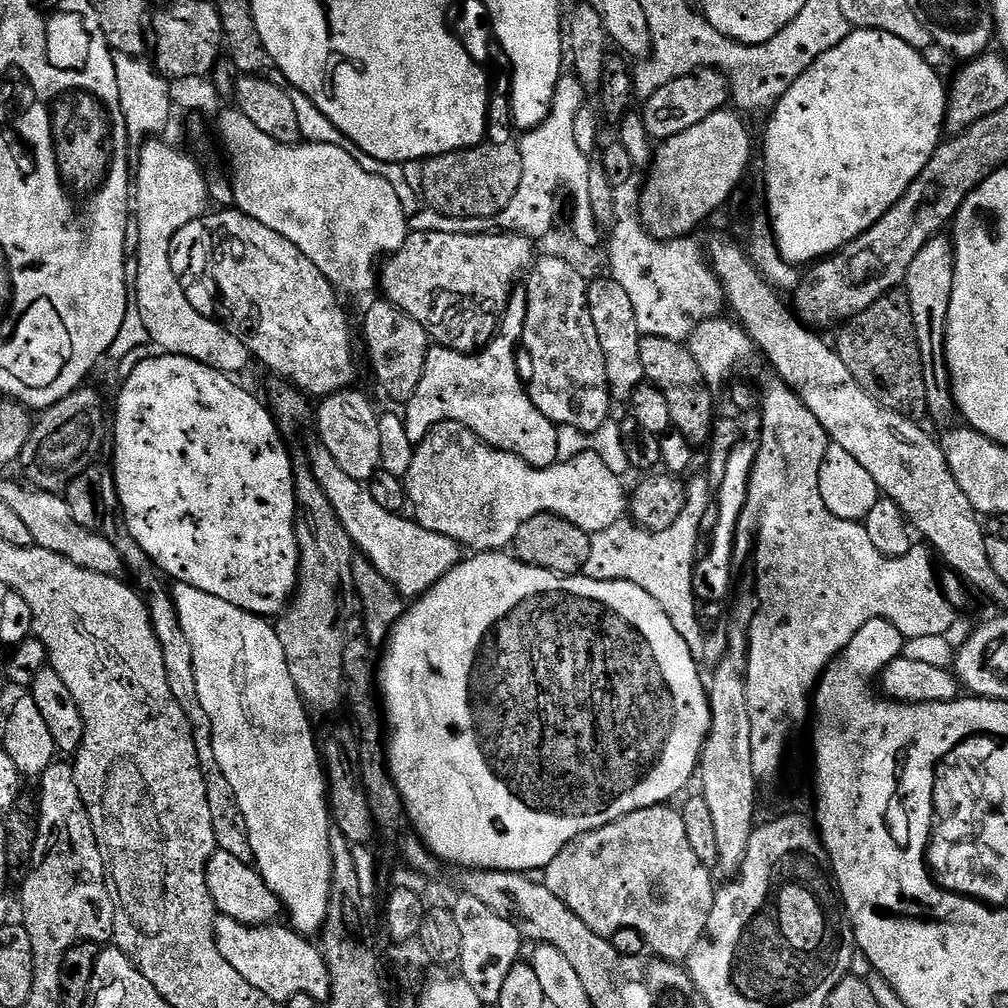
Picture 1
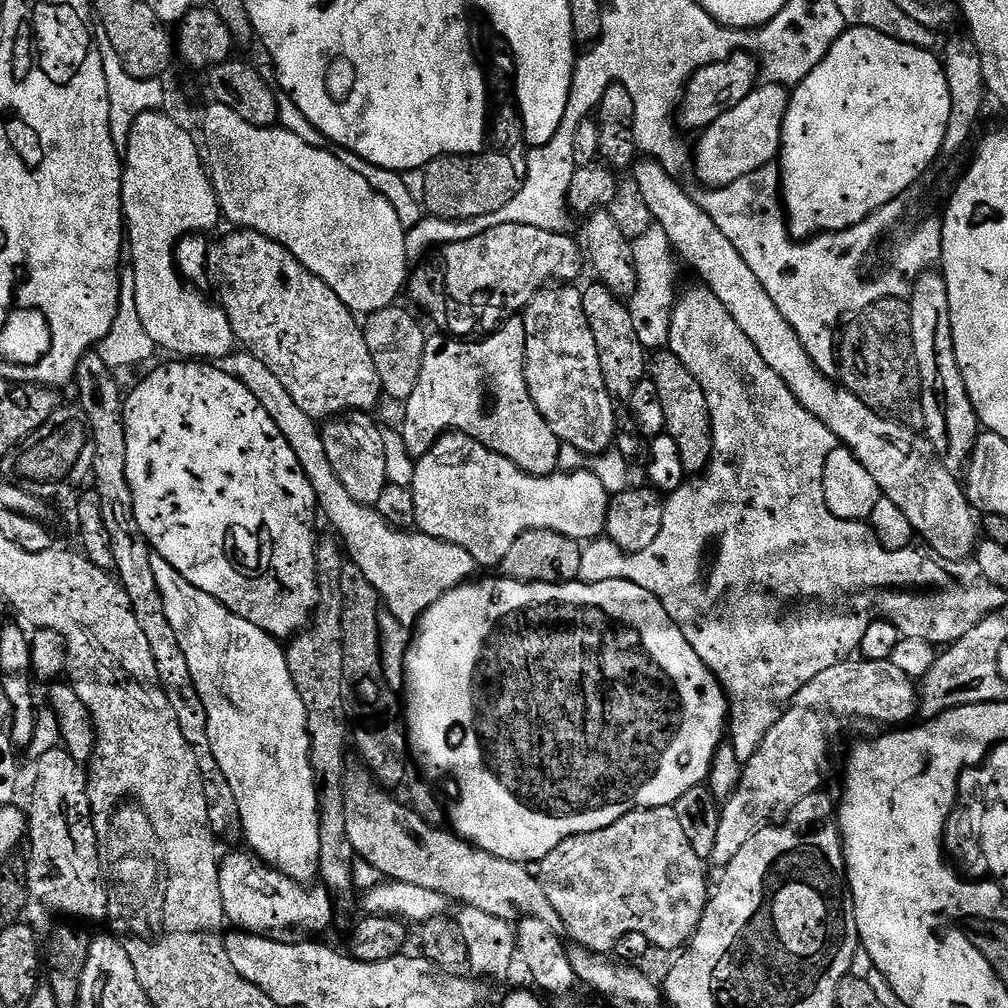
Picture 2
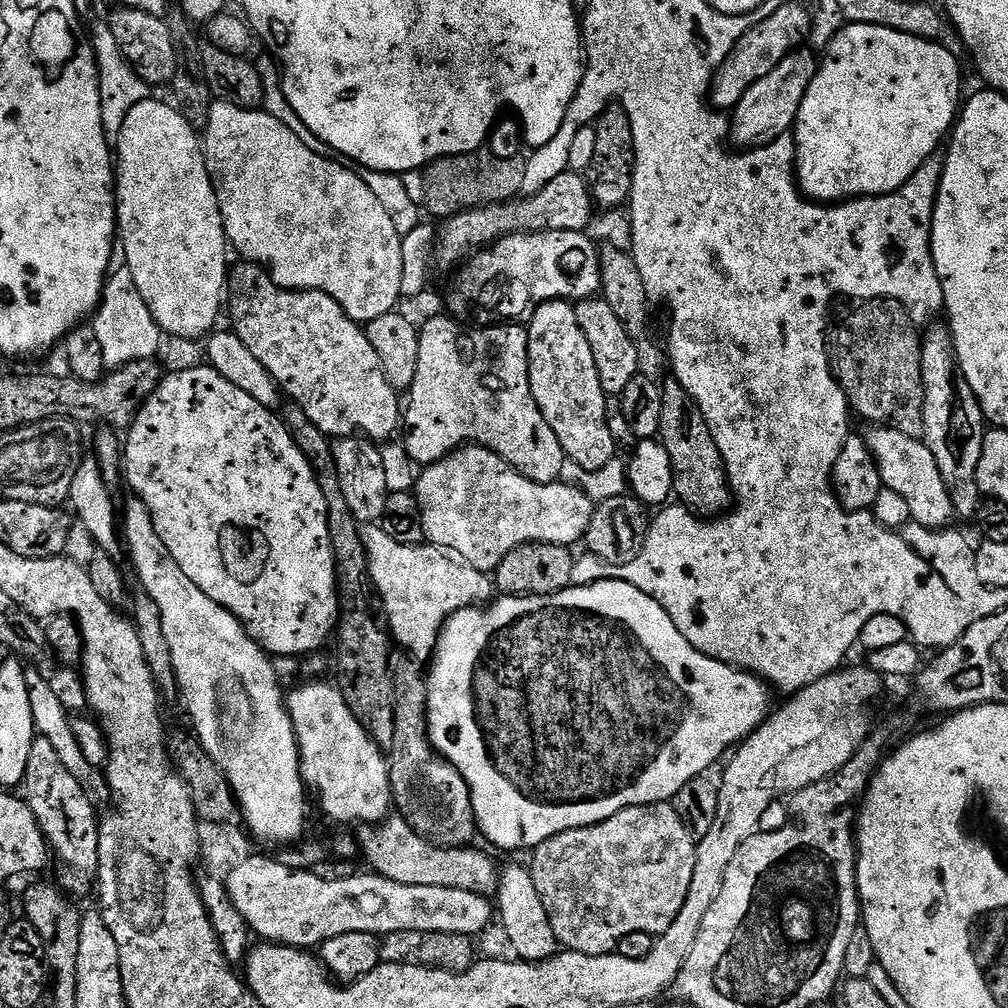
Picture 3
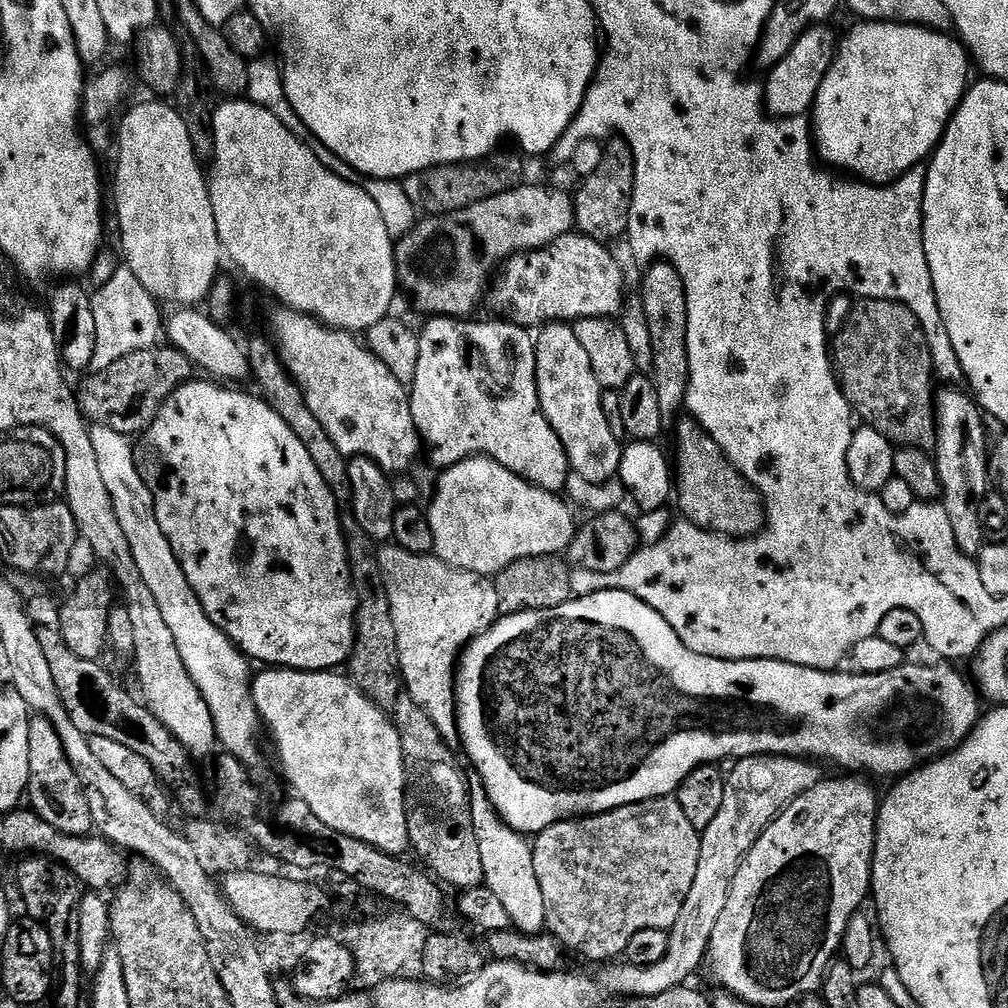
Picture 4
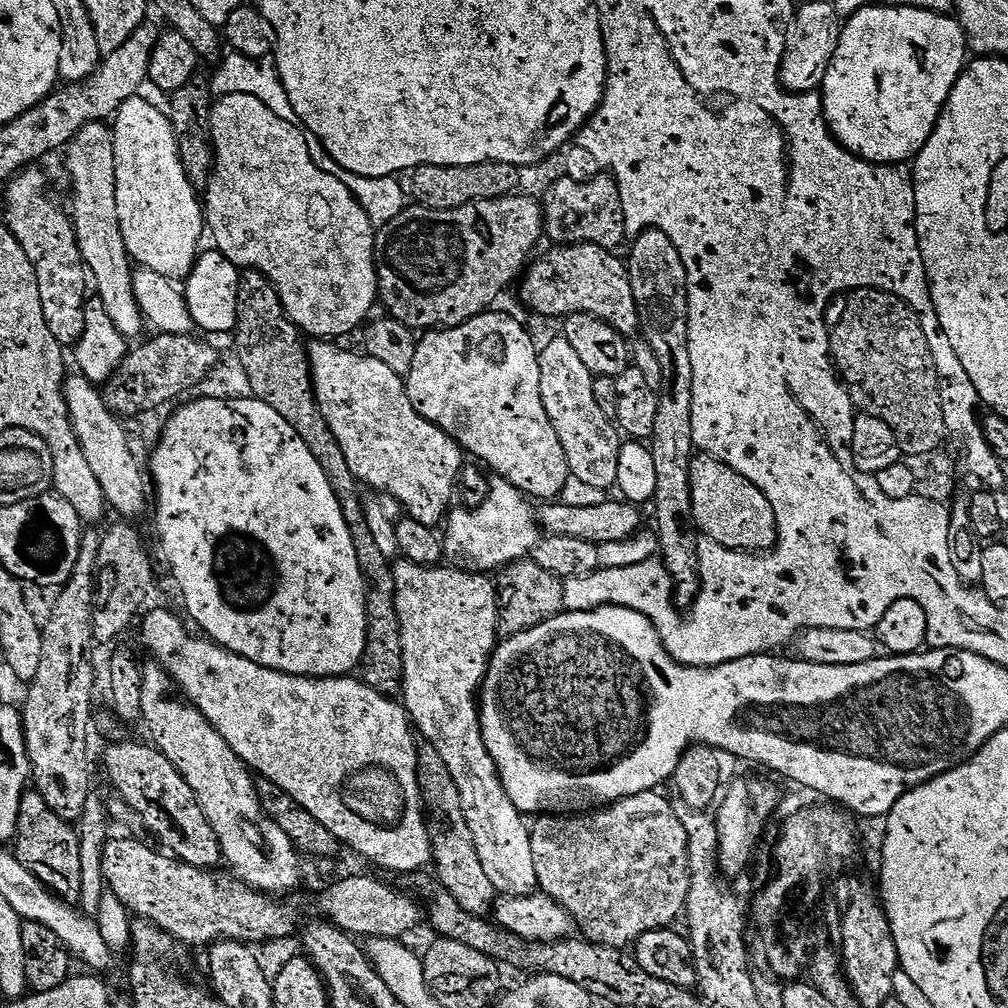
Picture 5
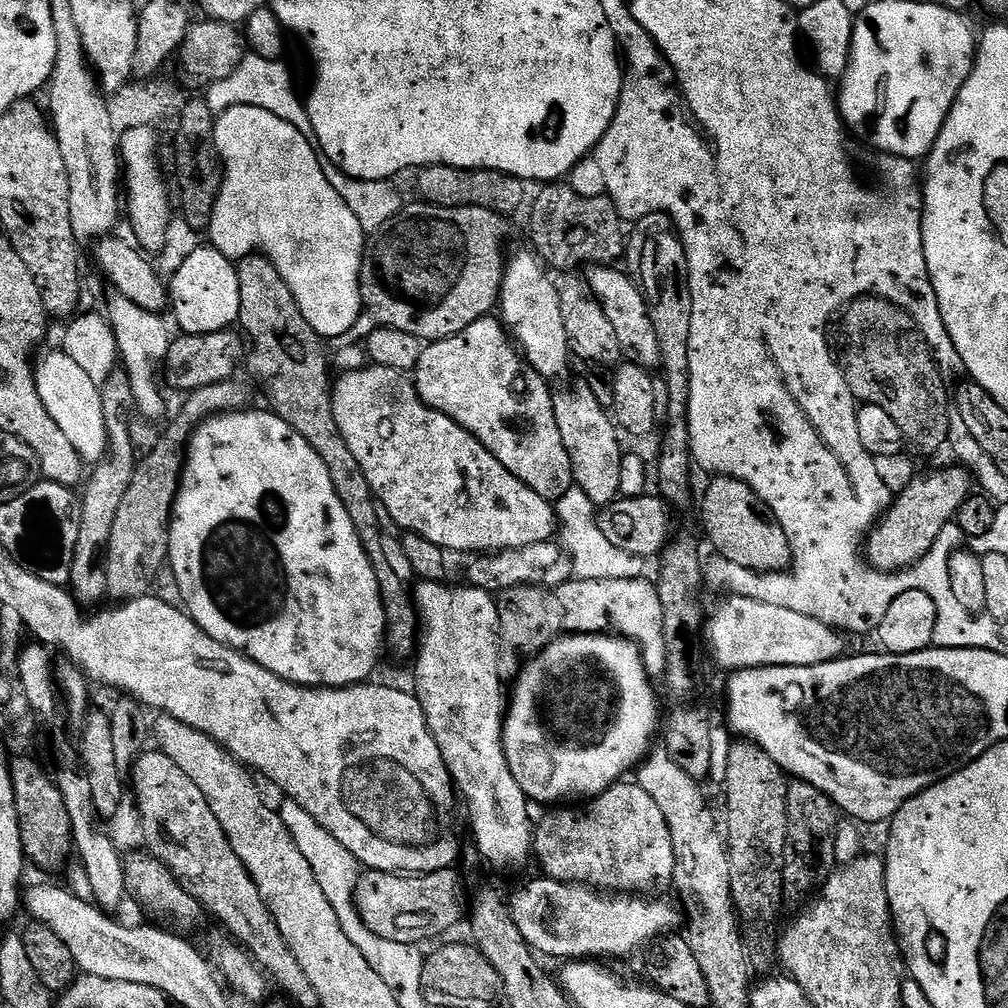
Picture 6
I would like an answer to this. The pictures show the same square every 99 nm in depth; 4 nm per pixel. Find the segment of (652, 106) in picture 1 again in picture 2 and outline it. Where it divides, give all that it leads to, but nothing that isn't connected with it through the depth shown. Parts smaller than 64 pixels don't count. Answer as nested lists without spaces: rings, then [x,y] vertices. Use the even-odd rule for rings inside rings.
[[[733,52],[724,60],[702,66],[684,85],[684,91],[678,101],[679,127],[696,128],[695,130],[709,128],[715,120],[722,118],[722,114],[726,114],[726,110],[738,106],[738,102],[746,99],[757,84],[758,60],[751,52]]]

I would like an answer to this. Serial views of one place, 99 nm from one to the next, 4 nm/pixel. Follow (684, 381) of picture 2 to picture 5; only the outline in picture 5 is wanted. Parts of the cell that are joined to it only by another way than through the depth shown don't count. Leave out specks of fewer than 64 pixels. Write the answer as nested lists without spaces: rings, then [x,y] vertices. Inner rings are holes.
[[[696,454],[690,466],[690,495],[693,499],[693,522],[699,529],[699,535],[707,538],[711,543],[729,548],[731,552],[754,552],[767,554],[776,546],[780,535],[778,534],[778,522],[774,514],[774,506],[770,506],[770,498],[762,494],[754,482],[750,482],[738,470],[734,470],[724,460],[716,456]]]

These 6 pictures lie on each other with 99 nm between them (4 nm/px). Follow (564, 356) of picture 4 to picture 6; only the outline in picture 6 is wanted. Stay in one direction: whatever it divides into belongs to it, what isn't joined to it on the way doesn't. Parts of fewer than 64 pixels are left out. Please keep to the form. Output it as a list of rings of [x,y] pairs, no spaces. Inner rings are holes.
[[[577,384],[577,388],[572,388],[569,392],[557,391],[553,395],[554,418],[558,422],[558,434],[562,434],[566,454],[570,454],[575,487],[581,488],[592,504],[603,506],[620,496],[621,437],[613,417],[596,401],[594,394],[590,394],[587,384]]]

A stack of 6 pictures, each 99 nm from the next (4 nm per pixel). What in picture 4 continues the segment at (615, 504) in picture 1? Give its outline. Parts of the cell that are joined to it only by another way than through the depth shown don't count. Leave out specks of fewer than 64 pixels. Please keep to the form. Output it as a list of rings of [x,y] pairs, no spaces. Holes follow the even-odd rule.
[[[471,456],[468,460],[443,469],[439,476],[432,505],[427,505],[426,511],[430,530],[434,530],[432,552],[450,566],[479,576],[495,578],[502,570],[506,570],[506,566],[522,558],[560,556],[567,553],[570,542],[576,536],[578,523],[572,517],[573,509],[567,499],[561,498],[557,493],[535,488],[488,456]]]

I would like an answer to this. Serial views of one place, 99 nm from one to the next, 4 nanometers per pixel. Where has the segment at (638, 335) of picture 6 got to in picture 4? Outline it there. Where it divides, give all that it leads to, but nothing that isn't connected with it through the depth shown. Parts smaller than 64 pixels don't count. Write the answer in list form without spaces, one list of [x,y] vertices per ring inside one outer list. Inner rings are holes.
[[[569,234],[535,252],[520,252],[503,261],[486,293],[486,304],[501,312],[496,314],[529,330],[549,322],[619,317],[626,299],[624,272],[604,248],[601,241]]]

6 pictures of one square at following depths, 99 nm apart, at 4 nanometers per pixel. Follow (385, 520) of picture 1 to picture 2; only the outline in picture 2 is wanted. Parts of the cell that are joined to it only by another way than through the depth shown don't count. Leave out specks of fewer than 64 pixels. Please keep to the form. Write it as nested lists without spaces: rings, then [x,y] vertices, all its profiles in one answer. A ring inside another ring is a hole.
[[[242,350],[231,357],[230,370],[261,403],[278,430],[282,430],[286,442],[290,442],[290,450],[294,450],[294,458],[298,458],[298,466],[302,466],[306,478],[310,478],[310,486],[314,486],[319,511],[323,515],[325,512],[329,522],[340,531],[339,539],[347,559],[360,567],[362,574],[366,574],[366,582],[376,588],[383,607],[394,614],[398,622],[415,625],[426,614],[426,610],[438,602],[438,598],[475,577],[472,575],[478,571],[476,559],[462,550],[462,546],[442,542],[419,530],[391,528],[376,513],[375,507],[360,505],[346,492],[346,486],[330,466],[317,421],[299,409],[294,398],[287,393],[286,386],[264,362]]]

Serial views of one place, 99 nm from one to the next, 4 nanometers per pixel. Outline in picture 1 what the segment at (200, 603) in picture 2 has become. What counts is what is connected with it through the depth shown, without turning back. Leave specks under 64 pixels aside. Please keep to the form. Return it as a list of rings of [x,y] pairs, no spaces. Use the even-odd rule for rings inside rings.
[[[173,583],[170,588],[170,595],[174,606],[176,607],[176,613],[178,614],[178,622],[182,626],[182,634],[186,634],[186,638],[190,638],[190,654],[194,654],[194,678],[198,682],[198,698],[202,702],[202,710],[206,710],[206,718],[210,718],[210,726],[212,727],[212,745],[214,746],[214,758],[218,758],[218,766],[222,770],[222,774],[226,774],[226,782],[230,782],[230,790],[234,790],[234,798],[238,798],[238,806],[242,810],[242,818],[246,818],[246,830],[250,834],[250,846],[252,847],[252,855],[254,857],[254,867],[257,872],[260,873],[261,878],[266,882],[266,886],[270,886],[270,890],[274,890],[274,894],[279,898],[283,911],[288,912],[288,916],[291,927],[295,931],[299,932],[301,936],[305,938],[312,938],[317,935],[323,929],[326,922],[326,906],[330,902],[330,874],[332,873],[332,859],[330,858],[330,830],[334,826],[331,817],[330,809],[328,807],[328,786],[326,783],[326,773],[324,771],[324,765],[322,763],[322,752],[318,747],[318,740],[316,744],[316,736],[312,733],[312,724],[308,721],[310,717],[309,709],[306,707],[304,700],[298,694],[298,690],[294,686],[294,678],[290,678],[290,670],[286,666],[286,654],[282,654],[282,642],[278,642],[278,634],[275,627],[265,617],[255,616],[250,614],[246,610],[242,610],[238,606],[230,606],[230,602],[222,602],[222,598],[214,598],[214,594],[206,594],[202,590],[198,590],[194,586],[189,584],[177,584]]]

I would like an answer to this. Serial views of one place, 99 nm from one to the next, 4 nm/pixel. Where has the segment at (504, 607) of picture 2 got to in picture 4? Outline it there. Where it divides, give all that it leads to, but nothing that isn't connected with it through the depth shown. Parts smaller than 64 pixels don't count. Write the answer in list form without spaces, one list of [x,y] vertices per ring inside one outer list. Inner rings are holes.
[[[622,590],[595,592],[589,596],[577,596],[567,600],[562,606],[546,610],[526,610],[509,616],[501,615],[496,623],[473,640],[464,649],[459,661],[454,681],[456,693],[456,727],[458,740],[468,751],[479,779],[488,791],[490,802],[498,815],[521,834],[535,834],[554,826],[560,820],[570,820],[581,816],[594,816],[597,812],[609,812],[618,806],[637,804],[643,800],[658,800],[673,795],[684,779],[698,767],[719,765],[719,760],[727,756],[795,756],[829,760],[848,774],[864,772],[872,776],[892,776],[899,778],[909,772],[932,763],[960,747],[971,736],[982,719],[981,697],[973,683],[967,680],[958,667],[948,662],[938,664],[911,664],[905,662],[894,670],[882,674],[853,674],[851,671],[833,670],[823,672],[806,666],[794,666],[790,662],[777,660],[723,660],[710,658],[706,654],[694,654],[674,634],[674,626],[658,614],[646,602],[634,594]]]

